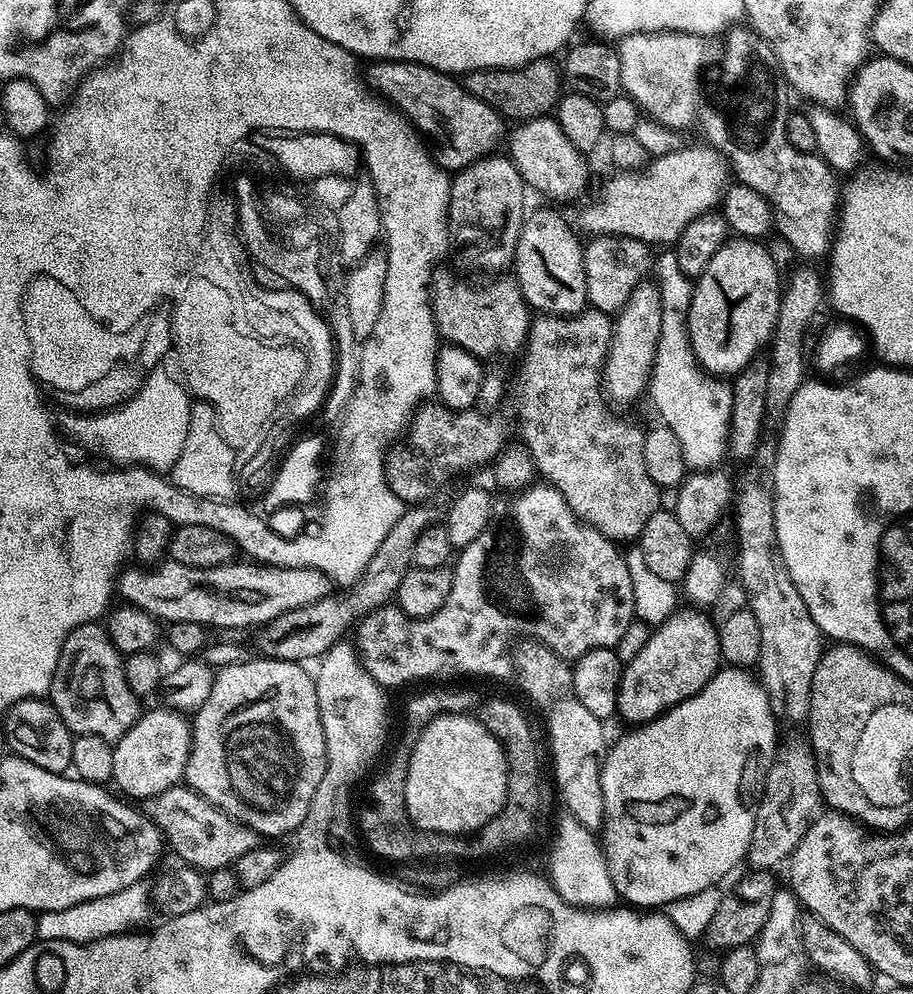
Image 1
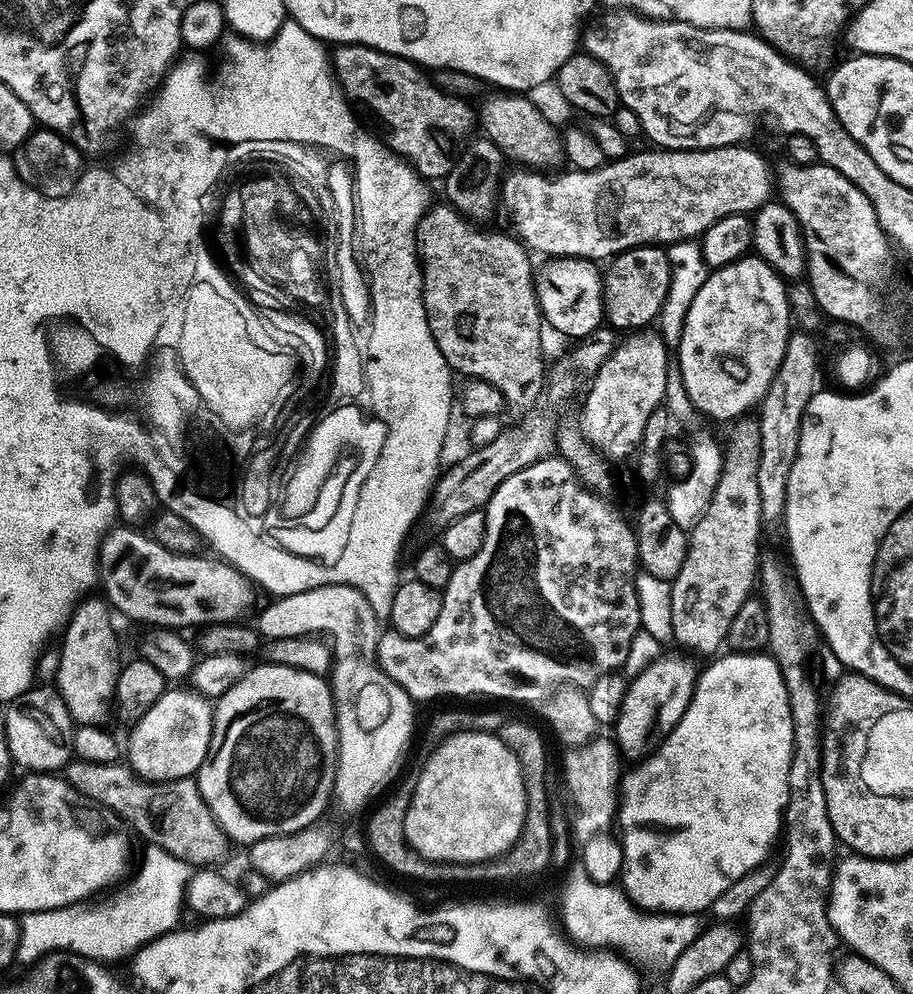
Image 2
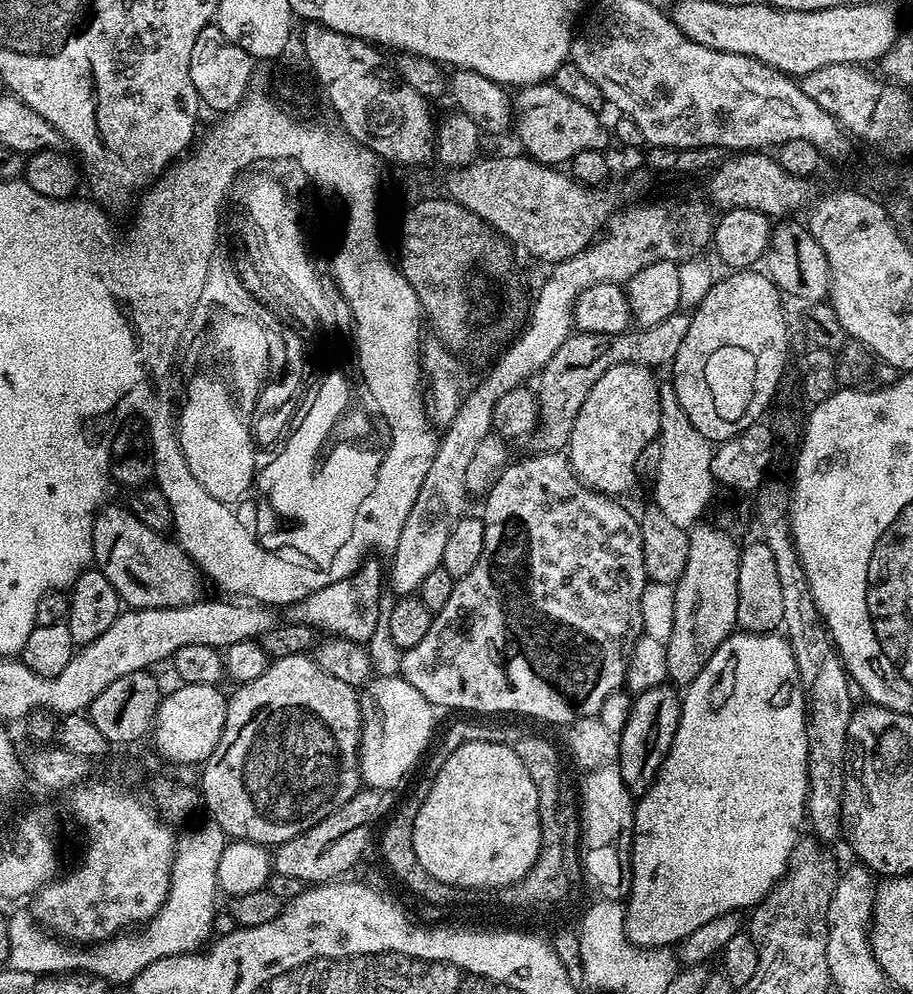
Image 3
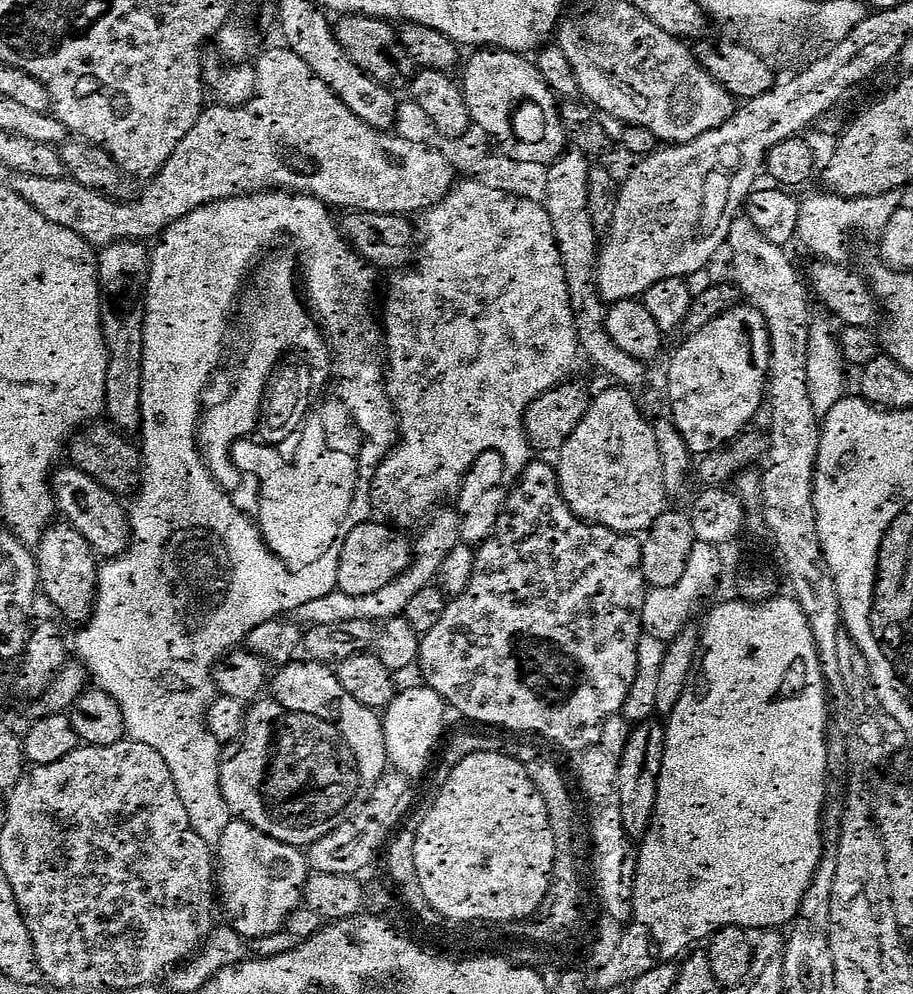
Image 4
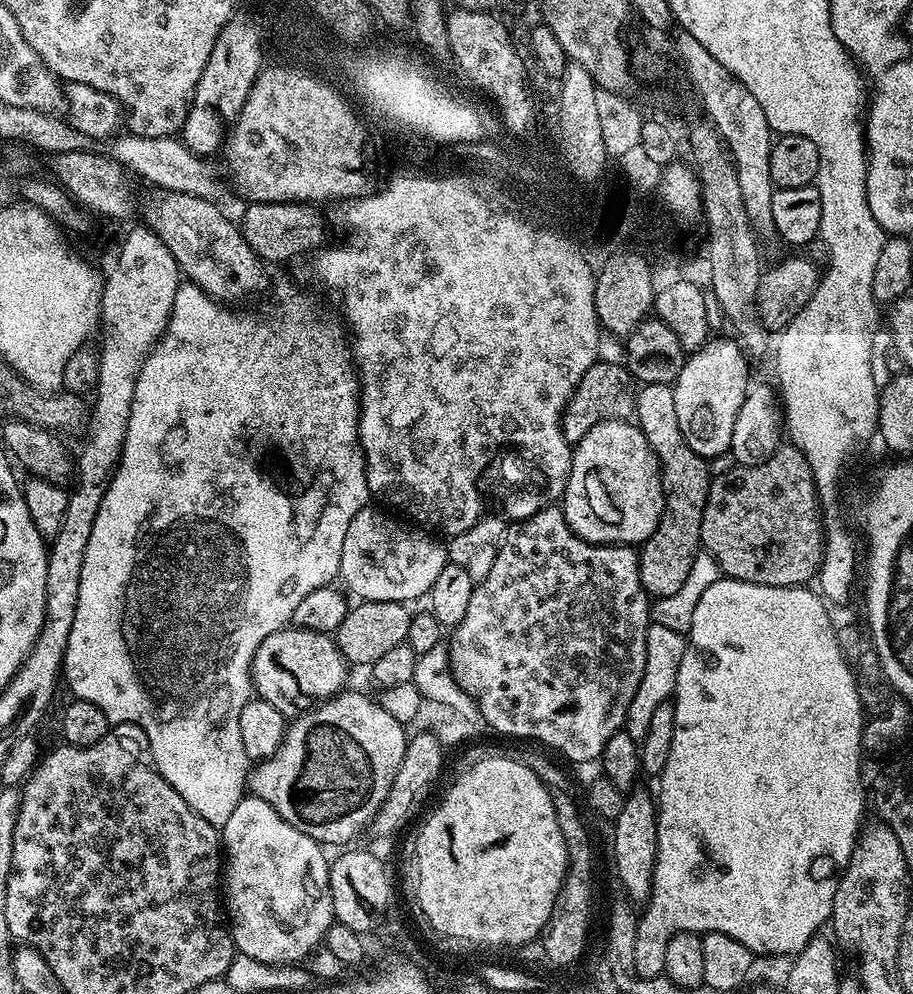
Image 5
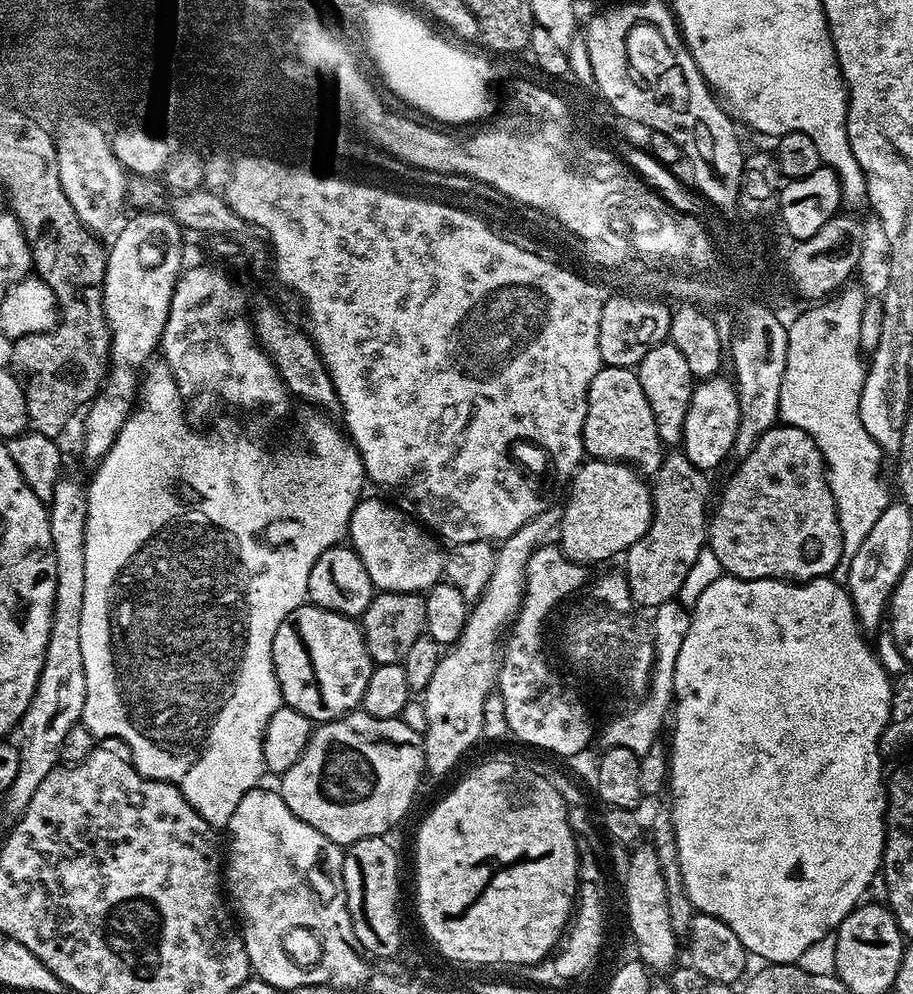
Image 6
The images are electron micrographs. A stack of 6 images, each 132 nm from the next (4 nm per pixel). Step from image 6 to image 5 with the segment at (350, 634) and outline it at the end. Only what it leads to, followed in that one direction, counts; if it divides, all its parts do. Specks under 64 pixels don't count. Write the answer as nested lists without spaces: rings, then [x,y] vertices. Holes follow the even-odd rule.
[[[285,626],[278,629],[274,634],[267,636],[262,642],[262,646],[258,646],[258,650],[252,659],[252,686],[255,695],[261,700],[270,702],[270,706],[274,706],[274,710],[281,712],[284,709],[284,698],[280,698],[280,680],[276,680],[276,666],[280,670],[286,670],[288,668],[296,676],[296,680],[300,680],[300,678],[304,680],[304,686],[306,686],[306,680],[308,680],[310,692],[312,692],[312,696],[317,702],[323,702],[345,691],[347,684],[344,683],[347,682],[348,671],[350,671],[348,661],[344,659],[344,656],[338,650],[335,639],[329,633],[320,632],[320,650],[318,650],[314,638],[316,638],[316,632],[314,630]]]

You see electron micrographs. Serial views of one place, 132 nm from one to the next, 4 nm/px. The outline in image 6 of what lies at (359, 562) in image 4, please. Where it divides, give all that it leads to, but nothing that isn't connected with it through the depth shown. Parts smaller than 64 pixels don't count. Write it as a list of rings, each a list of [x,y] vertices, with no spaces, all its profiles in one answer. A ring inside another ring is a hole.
[[[378,498],[359,499],[349,518],[348,540],[366,567],[375,589],[390,592],[424,592],[437,583],[443,575],[444,550],[424,526],[398,506],[386,504]]]

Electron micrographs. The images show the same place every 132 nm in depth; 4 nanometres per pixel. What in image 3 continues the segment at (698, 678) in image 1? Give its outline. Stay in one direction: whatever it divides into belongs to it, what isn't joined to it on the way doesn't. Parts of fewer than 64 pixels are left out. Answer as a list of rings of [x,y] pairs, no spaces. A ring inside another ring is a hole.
[[[668,682],[641,692],[633,699],[630,718],[618,734],[620,738],[618,765],[622,781],[631,793],[643,794],[656,784],[656,776],[660,773],[662,762],[668,759],[672,739],[678,730],[681,703],[681,693]]]

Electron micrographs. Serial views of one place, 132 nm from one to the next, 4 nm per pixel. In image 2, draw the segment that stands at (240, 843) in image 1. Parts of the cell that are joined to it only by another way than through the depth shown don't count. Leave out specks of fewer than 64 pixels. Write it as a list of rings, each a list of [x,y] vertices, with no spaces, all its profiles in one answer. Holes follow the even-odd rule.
[[[73,759],[66,768],[66,779],[86,798],[93,800],[95,804],[102,804],[105,808],[124,821],[125,825],[136,827],[135,835],[149,840],[156,848],[161,848],[161,853],[167,854],[173,860],[185,860],[190,866],[216,866],[228,852],[230,841],[220,829],[220,823],[214,818],[214,814],[206,806],[206,802],[200,797],[200,791],[195,779],[186,780],[151,780],[139,779],[135,772],[128,767],[127,763],[103,764],[102,762],[86,762],[85,760]]]

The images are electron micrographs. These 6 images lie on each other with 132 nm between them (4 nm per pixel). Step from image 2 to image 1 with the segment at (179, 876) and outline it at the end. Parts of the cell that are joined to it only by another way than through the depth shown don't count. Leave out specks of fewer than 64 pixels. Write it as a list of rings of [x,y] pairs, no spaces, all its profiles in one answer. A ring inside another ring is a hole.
[[[143,883],[132,884],[128,888],[125,888],[123,892],[106,894],[102,898],[83,900],[74,906],[66,906],[66,910],[39,913],[36,933],[40,940],[61,940],[62,942],[74,942],[75,944],[89,944],[95,940],[127,933],[131,929],[128,927],[144,912],[144,898],[146,902],[146,888],[144,892],[144,887]]]

